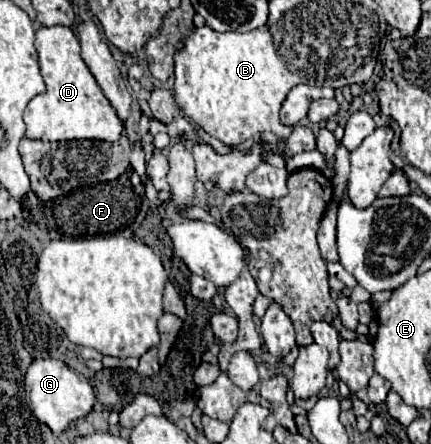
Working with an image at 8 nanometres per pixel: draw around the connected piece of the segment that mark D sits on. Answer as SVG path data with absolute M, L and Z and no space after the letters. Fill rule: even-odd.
M40 27L36 31L36 51L40 73L46 81L46 93L36 95L26 111L26 137L40 141L70 141L70 139L102 139L116 141L124 125L116 117L112 105L104 97L90 69L80 57L80 43L70 27Z

